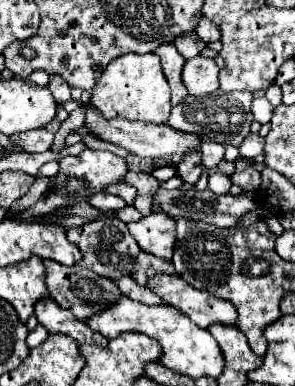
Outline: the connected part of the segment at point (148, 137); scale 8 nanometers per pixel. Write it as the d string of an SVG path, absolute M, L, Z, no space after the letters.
M82 103L82 107L86 111L84 125L88 131L98 135L102 141L108 141L120 149L126 149L130 155L136 155L140 159L148 157L148 159L176 161L190 151L200 151L200 137L194 133L180 133L168 125L152 125L152 123L148 125L142 121L128 121L128 119L110 119L108 121L108 119L100 117L100 113L96 113L90 103Z

